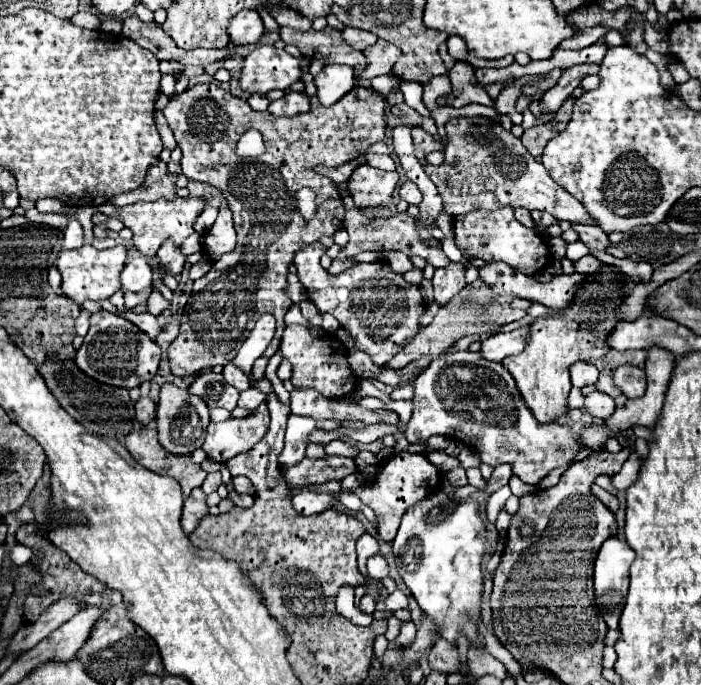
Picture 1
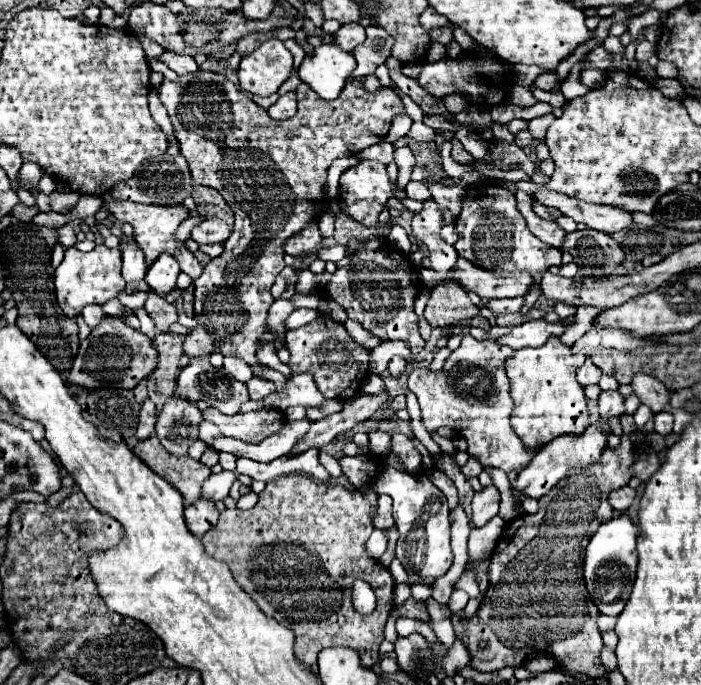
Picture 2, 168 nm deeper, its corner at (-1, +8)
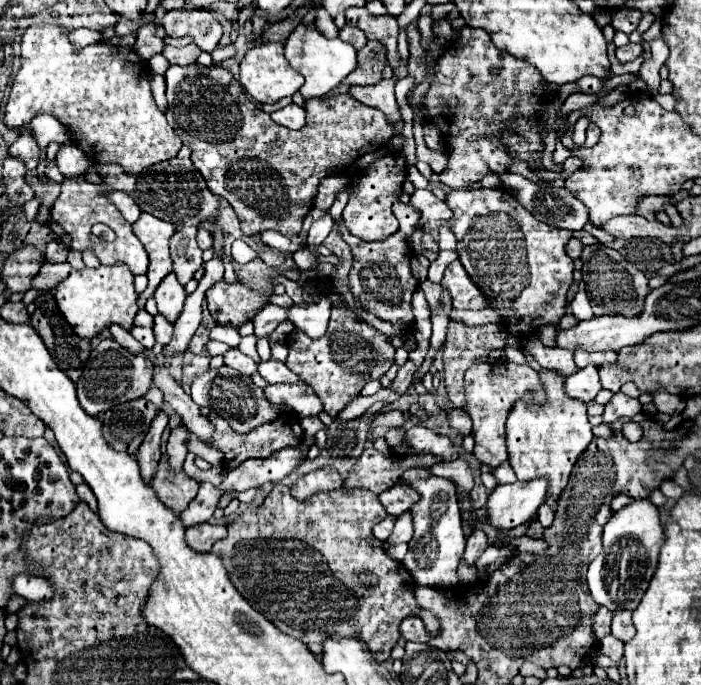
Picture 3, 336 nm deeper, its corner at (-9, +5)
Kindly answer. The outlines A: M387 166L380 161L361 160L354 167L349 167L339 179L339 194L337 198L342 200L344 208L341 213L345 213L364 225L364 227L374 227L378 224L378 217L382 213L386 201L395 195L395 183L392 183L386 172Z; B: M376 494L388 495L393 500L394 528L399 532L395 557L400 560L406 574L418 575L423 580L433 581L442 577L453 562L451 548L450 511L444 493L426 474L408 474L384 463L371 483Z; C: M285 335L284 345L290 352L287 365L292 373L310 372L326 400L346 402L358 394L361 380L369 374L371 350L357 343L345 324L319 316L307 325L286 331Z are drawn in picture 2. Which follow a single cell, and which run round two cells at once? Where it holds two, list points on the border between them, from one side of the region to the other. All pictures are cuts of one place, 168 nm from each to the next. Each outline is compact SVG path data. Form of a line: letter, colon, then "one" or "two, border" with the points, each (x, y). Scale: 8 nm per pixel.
A: one
B: one
C: one

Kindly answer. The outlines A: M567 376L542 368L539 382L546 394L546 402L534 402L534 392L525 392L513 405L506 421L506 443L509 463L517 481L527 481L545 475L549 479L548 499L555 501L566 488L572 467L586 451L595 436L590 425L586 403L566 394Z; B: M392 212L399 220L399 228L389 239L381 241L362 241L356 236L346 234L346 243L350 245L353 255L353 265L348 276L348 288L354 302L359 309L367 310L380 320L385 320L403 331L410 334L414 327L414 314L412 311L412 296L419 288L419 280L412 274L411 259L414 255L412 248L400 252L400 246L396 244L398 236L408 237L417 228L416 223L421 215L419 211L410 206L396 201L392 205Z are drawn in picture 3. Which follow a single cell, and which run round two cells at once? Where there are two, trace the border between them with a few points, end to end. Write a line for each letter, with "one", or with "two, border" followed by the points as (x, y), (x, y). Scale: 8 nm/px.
A: one
B: one

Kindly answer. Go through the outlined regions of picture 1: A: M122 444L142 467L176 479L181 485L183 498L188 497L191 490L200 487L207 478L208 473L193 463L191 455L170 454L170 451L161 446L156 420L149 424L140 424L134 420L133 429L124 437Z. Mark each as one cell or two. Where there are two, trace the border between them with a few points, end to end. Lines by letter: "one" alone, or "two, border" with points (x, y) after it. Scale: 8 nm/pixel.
A: one

